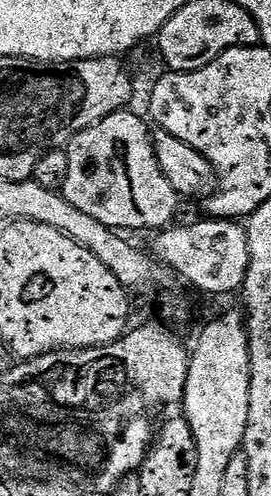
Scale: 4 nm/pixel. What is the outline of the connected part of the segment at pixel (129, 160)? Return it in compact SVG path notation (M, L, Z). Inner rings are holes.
M124 108L113 112L73 136L65 148L69 156L69 176L65 176L61 192L73 208L93 216L93 220L111 230L158 232L178 219L175 217L179 214L181 199L173 184L165 180L165 172L161 172L152 127L129 111Z

